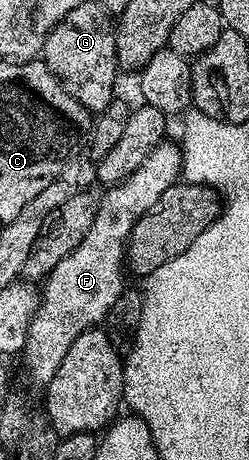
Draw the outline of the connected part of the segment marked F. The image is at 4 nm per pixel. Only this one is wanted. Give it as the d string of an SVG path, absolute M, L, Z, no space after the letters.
M163 142L160 146L156 146L156 150L152 150L152 154L144 158L144 166L140 166L140 170L136 170L126 180L113 185L107 191L110 193L97 205L92 226L88 234L84 234L80 246L76 246L76 250L72 250L72 254L68 254L68 258L64 258L64 262L60 262L60 266L56 266L56 270L52 270L46 277L44 281L46 289L41 289L38 309L28 326L28 338L20 353L20 359L32 383L39 386L50 384L56 370L60 370L60 362L64 362L64 354L68 354L72 342L76 342L76 338L80 338L84 330L99 327L105 321L112 302L120 298L124 290L122 268L124 272L126 245L134 229L134 222L158 201L160 194L164 194L168 186L179 183L184 172L182 149L177 143L170 143Z

